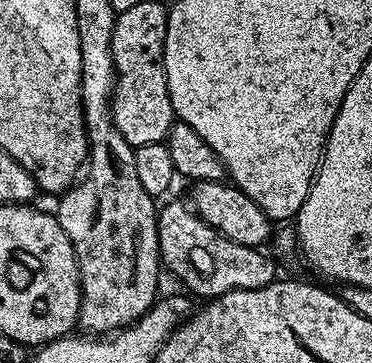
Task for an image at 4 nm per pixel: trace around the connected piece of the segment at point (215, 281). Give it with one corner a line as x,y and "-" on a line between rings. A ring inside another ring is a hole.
187,202
168,203
156,216
160,262
172,275
177,275
193,296
215,297
238,289
262,289
277,282
275,258
267,259
263,250
238,245
230,237
222,237
218,229
206,225

